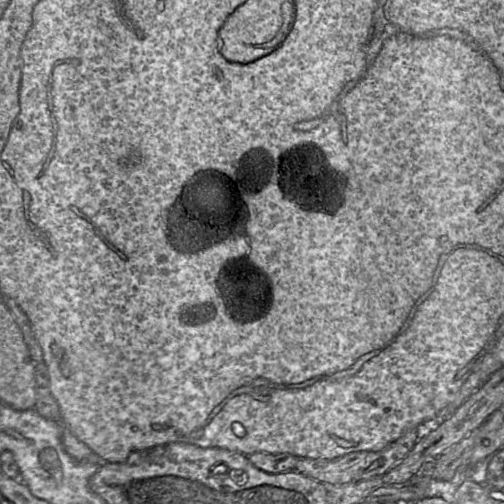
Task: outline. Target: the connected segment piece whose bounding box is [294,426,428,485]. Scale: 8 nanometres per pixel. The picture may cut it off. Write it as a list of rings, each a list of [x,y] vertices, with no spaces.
[[[428,426],[408,429],[398,439],[379,451],[356,451],[334,459],[299,458],[294,470],[325,485],[339,485],[382,476],[407,456],[420,439],[424,428]]]

